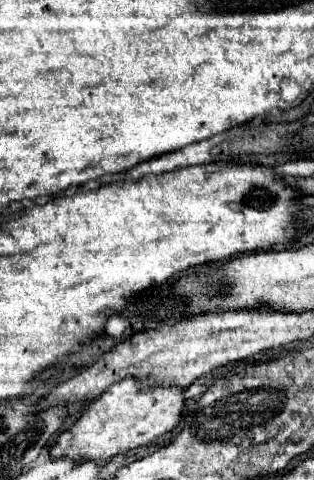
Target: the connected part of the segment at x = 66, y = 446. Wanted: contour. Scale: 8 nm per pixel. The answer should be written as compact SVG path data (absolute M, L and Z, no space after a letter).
M126 378L84 408L78 422L70 430L64 430L48 446L50 458L102 462L132 448L148 446L154 438L170 432L178 424L180 412L184 408L182 392L182 388L150 388L146 392L140 392L138 380Z

